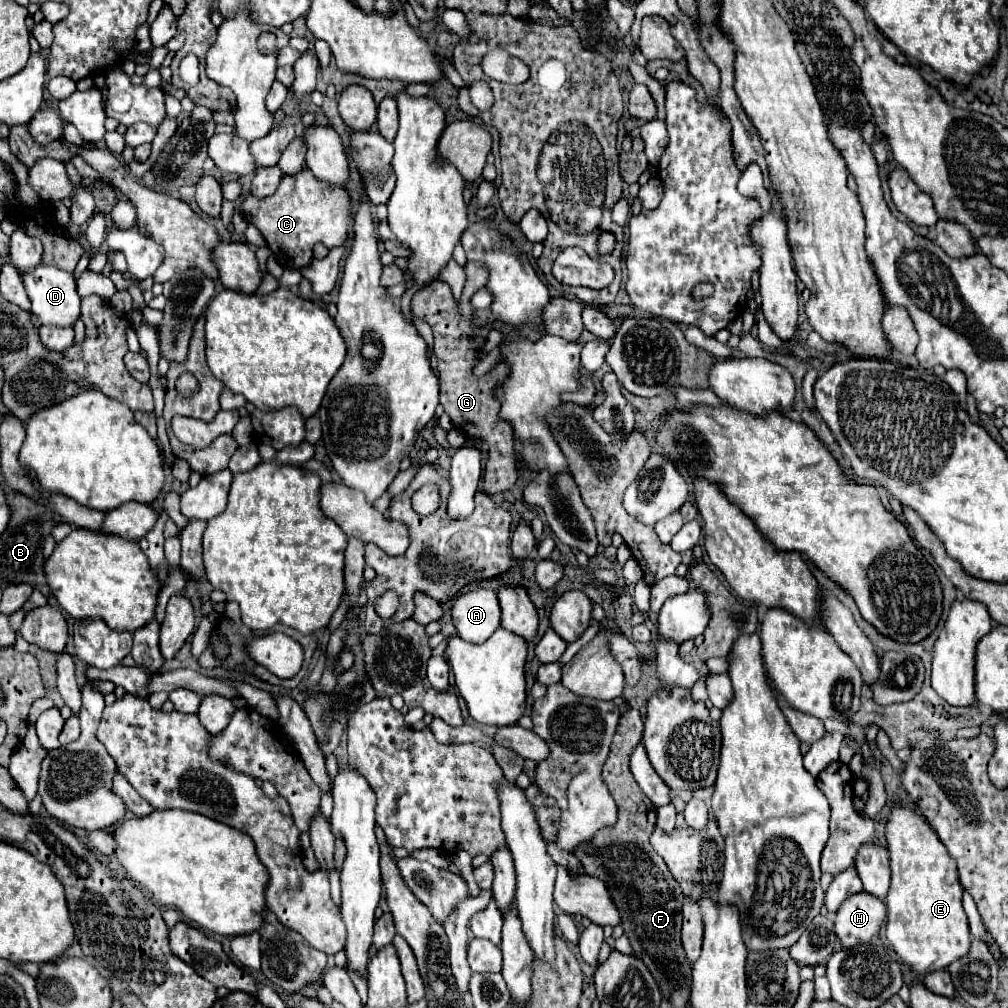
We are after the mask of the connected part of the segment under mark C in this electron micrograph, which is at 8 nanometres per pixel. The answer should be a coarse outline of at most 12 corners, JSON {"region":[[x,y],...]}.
{"region":[[309,169],[273,197],[241,197],[241,213],[277,261],[309,267],[317,243],[345,245],[347,191]]}

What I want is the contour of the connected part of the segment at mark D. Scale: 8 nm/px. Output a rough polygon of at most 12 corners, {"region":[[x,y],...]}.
{"region":[[55,265],[23,273],[41,325],[75,327],[81,297]]}

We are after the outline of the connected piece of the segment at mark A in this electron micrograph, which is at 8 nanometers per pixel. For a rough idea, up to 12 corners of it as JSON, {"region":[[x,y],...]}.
{"region":[[493,589],[459,595],[451,611],[459,637],[487,641],[501,623]]}

